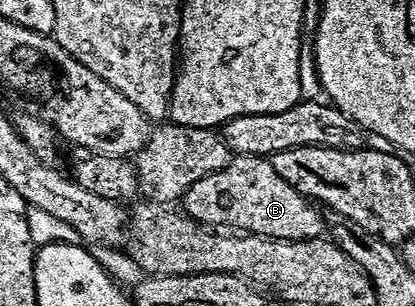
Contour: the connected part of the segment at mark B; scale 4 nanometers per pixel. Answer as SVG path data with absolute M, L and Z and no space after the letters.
M236 157L221 172L197 180L185 195L186 202L187 217L212 228L290 242L322 238L325 234L325 218L314 210L316 207L307 197L293 188L293 184L277 176L277 168L266 158Z

